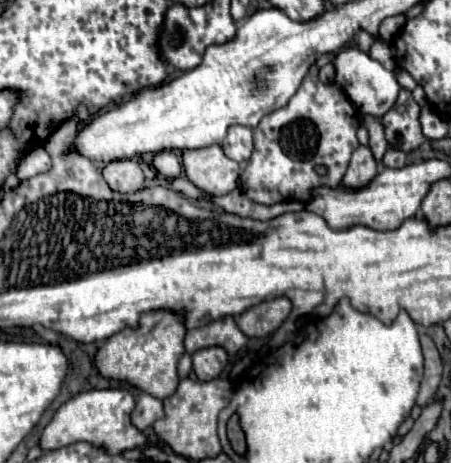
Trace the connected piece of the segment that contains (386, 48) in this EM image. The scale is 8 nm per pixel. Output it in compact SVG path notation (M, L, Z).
M376 38L374 46L370 48L370 54L374 60L378 60L386 68L394 68L394 58L392 58L392 44Z

